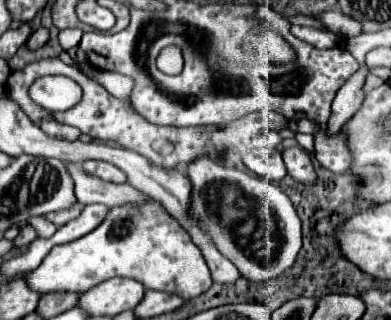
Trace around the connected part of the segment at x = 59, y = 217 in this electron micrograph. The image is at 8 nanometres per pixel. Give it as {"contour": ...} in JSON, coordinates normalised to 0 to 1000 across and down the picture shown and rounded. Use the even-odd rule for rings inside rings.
{"contour":[[[194,631],[184,650],[174,650],[174,656],[148,656],[148,663],[133,663],[133,669],[123,669],[118,681],[138,700],[138,706],[159,706],[159,700],[169,700],[169,694],[179,694],[184,681],[194,681],[199,669],[205,669],[205,638]]]}

